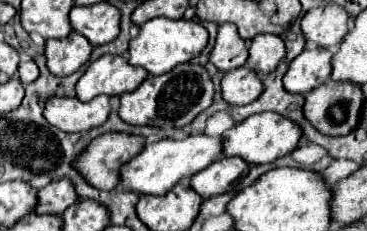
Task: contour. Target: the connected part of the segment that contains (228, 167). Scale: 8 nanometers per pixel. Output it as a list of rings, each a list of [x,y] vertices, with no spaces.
[[[220,157],[204,171],[190,179],[190,187],[202,197],[214,197],[232,191],[232,183],[248,173],[248,165],[240,157]]]

